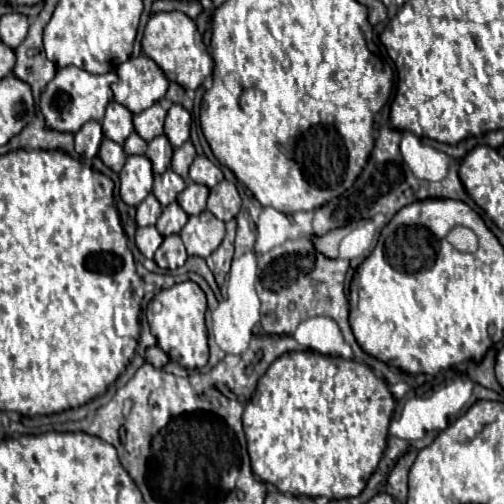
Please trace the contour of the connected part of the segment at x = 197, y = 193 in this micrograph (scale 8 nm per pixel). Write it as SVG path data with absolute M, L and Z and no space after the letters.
M189 181L185 191L177 197L177 203L183 207L187 215L199 215L201 211L205 211L207 195L209 195L209 187Z

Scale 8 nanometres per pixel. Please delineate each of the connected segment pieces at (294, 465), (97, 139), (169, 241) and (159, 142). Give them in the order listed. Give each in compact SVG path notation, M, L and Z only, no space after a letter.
M309 351L285 353L267 369L267 373L263 377L259 377L257 389L255 389L255 393L253 393L253 397L247 403L245 413L243 413L243 429L245 429L245 435L247 435L247 449L249 449L253 473L261 481L273 483L281 493L289 493L289 495L305 495L305 497L323 495L327 499L357 497L365 489L367 479L377 469L377 463L379 463L379 459L381 459L381 455L387 447L387 433L389 433L389 423L391 423L393 409L395 409L395 399L389 391L389 385L385 383L385 379L377 377L369 365L359 363L355 359L343 359L343 357L333 357L333 355L317 355L317 353L309 353Z
M89 121L75 133L75 151L81 157L95 157L103 141L103 129L99 121Z
M169 235L165 237L165 241L161 243L161 247L155 253L155 263L161 269L177 269L185 263L187 253L183 247L183 241L179 235Z
M165 135L155 137L153 141L149 141L149 149L147 149L147 157L153 163L153 173L165 173L165 169L171 163L171 155L173 155L173 147L169 145L169 139Z

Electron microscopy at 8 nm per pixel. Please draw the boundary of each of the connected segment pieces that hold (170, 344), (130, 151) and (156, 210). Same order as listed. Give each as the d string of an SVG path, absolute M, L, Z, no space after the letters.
M183 281L169 289L161 289L149 303L147 321L151 333L157 337L157 345L177 359L185 369L200 369L209 359L208 335L205 329L205 293L195 281Z
M131 133L129 139L123 143L123 149L125 149L127 155L145 155L147 141L141 139L137 133Z
M149 193L145 197L145 201L141 201L141 205L137 207L137 225L145 227L145 225L153 225L157 221L157 217L161 215L163 207L157 201L157 197L153 197L153 193Z

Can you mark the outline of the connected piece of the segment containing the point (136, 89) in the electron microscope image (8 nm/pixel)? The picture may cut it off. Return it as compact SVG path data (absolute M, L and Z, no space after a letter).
M147 55L131 57L117 67L119 81L113 85L115 101L125 105L131 113L141 113L165 97L169 79L161 67Z

